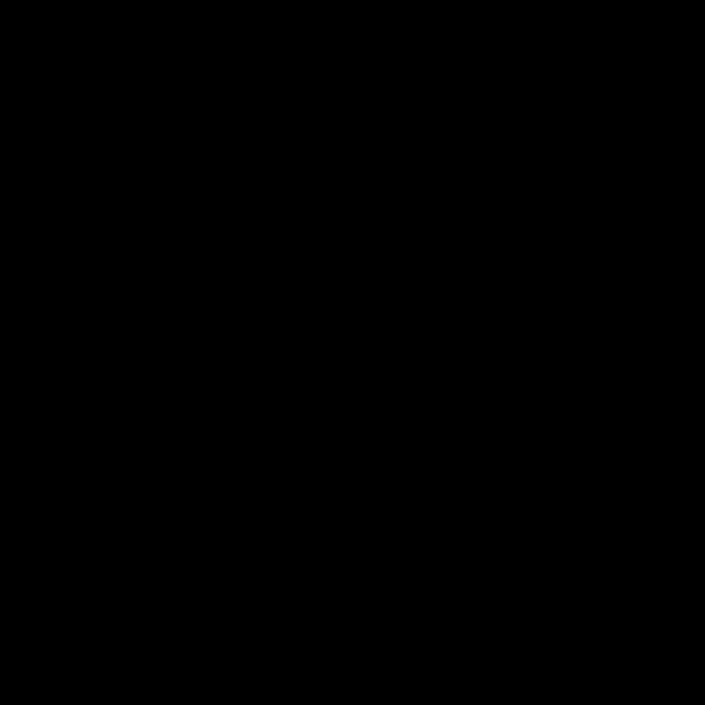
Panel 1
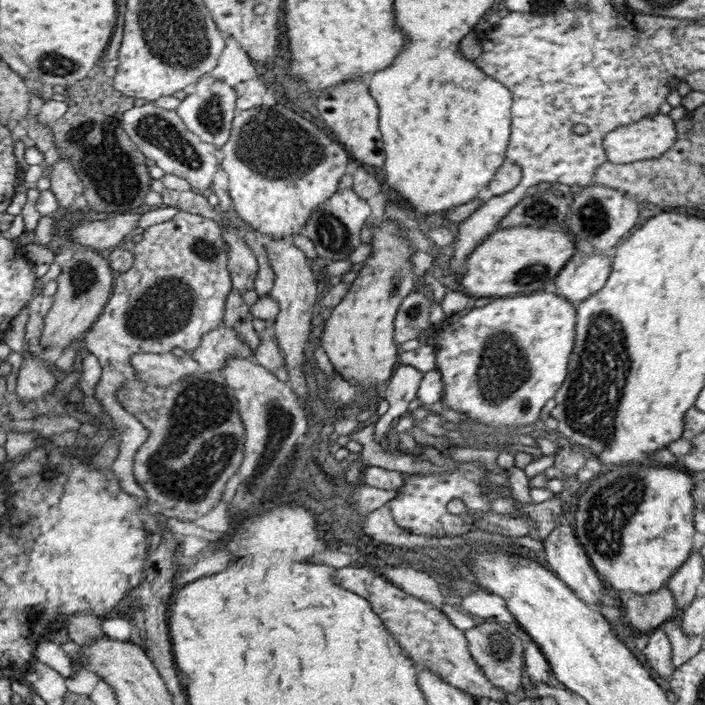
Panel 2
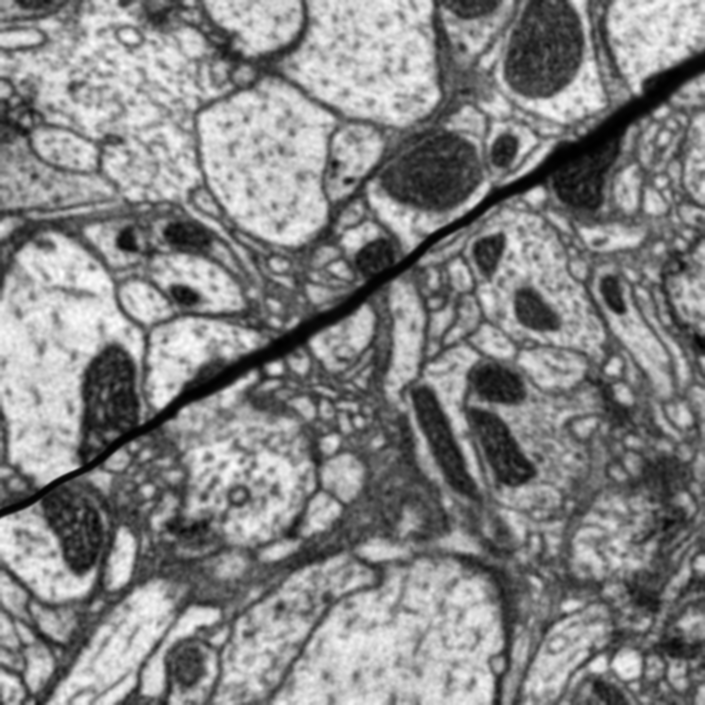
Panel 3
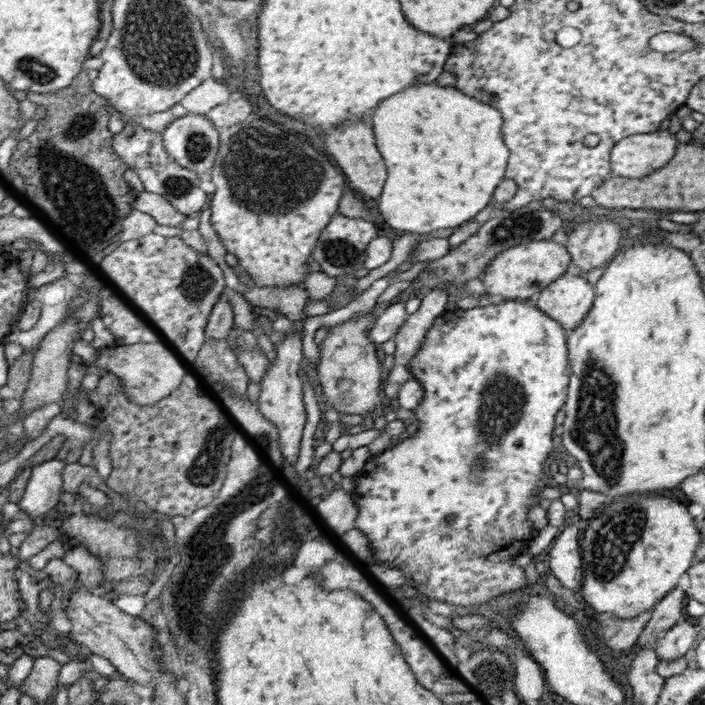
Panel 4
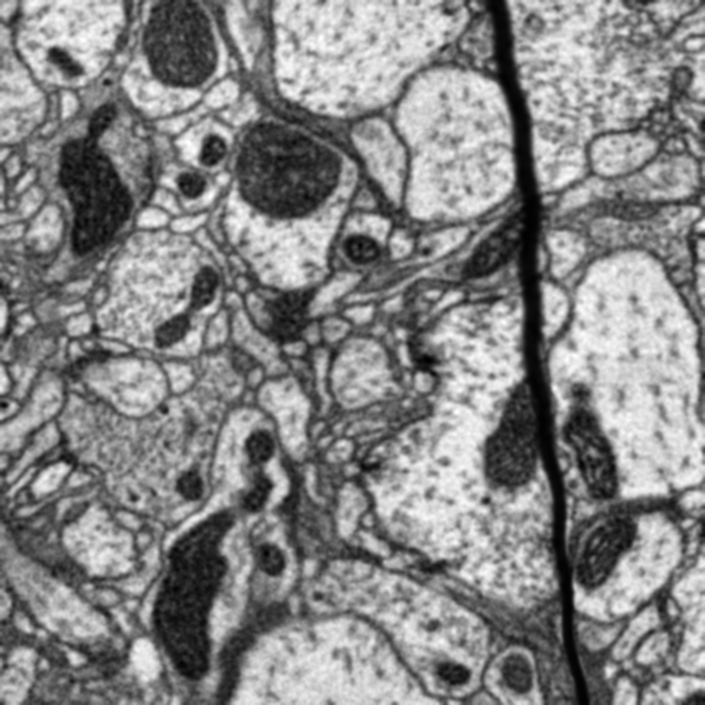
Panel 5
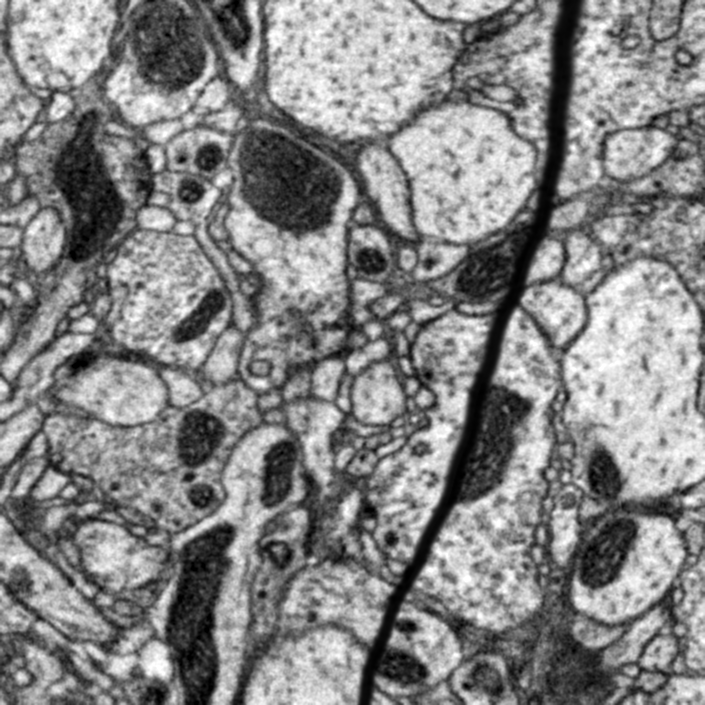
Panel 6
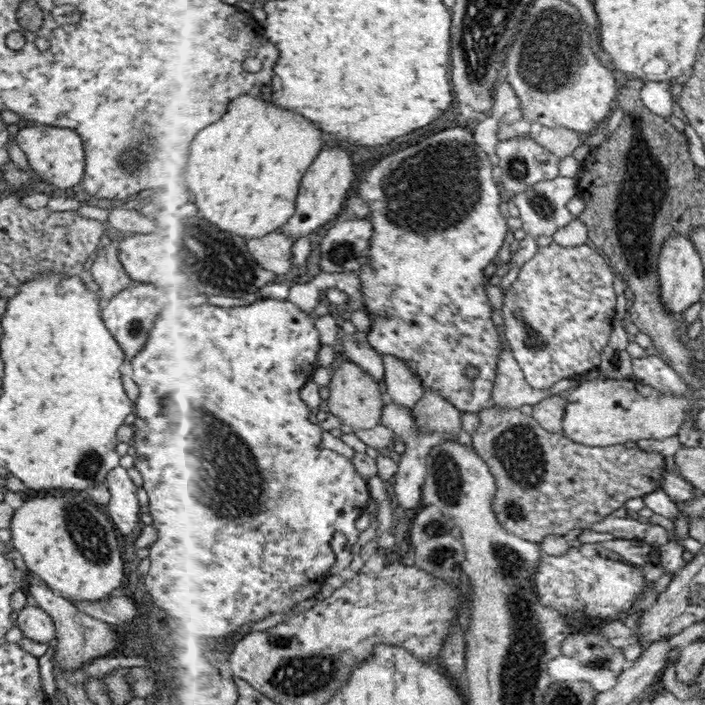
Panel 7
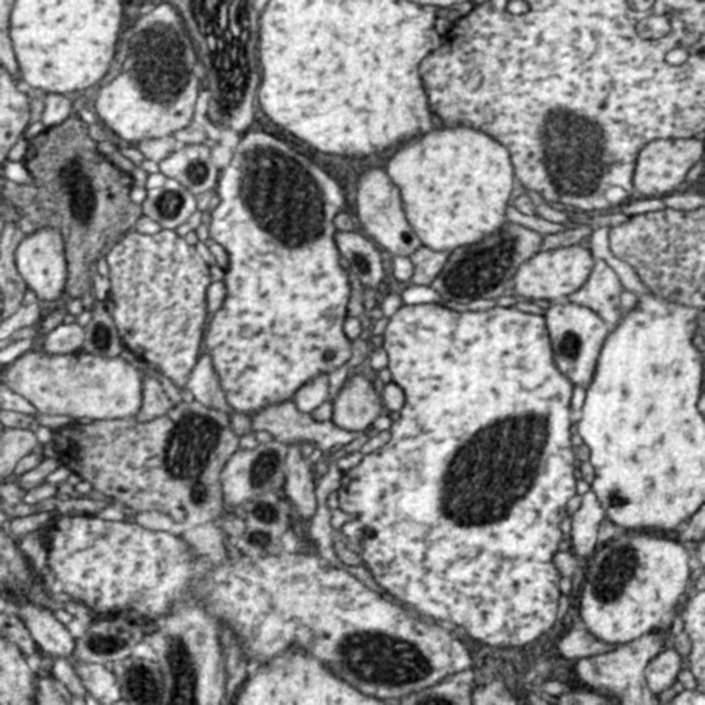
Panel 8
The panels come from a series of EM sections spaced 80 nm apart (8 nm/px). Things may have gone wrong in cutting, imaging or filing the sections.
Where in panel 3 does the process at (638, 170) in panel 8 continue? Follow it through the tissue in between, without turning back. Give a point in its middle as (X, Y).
(60, 147)

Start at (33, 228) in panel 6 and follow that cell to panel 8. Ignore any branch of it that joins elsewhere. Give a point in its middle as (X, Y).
(41, 261)

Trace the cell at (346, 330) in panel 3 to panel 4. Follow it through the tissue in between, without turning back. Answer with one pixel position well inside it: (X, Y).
(349, 371)

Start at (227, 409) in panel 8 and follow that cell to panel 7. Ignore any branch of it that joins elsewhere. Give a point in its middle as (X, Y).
(511, 389)

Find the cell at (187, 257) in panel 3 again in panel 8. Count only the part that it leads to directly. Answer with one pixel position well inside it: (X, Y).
(561, 271)

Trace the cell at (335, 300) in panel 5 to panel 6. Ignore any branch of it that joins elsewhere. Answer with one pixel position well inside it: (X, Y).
(362, 292)

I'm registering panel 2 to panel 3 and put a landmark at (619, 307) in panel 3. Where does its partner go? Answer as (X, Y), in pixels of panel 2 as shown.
(78, 299)

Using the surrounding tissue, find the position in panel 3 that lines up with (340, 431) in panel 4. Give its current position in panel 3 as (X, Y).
(348, 395)

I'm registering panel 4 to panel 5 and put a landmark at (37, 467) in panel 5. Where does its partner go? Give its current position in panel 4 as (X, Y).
(34, 465)

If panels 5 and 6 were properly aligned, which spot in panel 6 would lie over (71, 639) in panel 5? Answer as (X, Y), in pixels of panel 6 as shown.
(96, 649)

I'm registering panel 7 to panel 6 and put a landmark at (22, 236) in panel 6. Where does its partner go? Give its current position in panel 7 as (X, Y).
(702, 258)

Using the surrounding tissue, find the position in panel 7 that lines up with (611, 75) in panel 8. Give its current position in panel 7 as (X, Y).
(106, 59)

